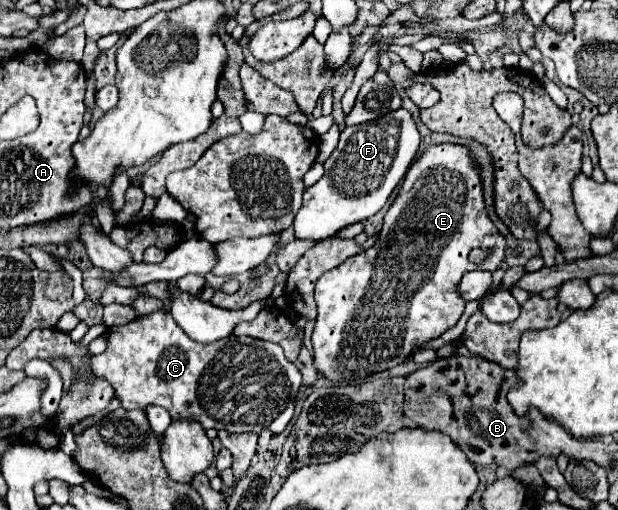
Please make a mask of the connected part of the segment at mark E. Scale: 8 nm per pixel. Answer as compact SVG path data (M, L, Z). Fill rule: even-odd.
M458 144L430 146L408 170L400 194L384 216L378 242L366 252L360 252L338 268L322 274L316 282L318 318L312 332L314 368L330 382L342 382L352 378L366 378L402 364L422 344L456 326L466 306L458 294L460 278L470 270L494 272L504 256L506 240L486 214L480 170L476 168L476 162L468 150ZM472 248L490 252L484 264L468 262L468 252Z

